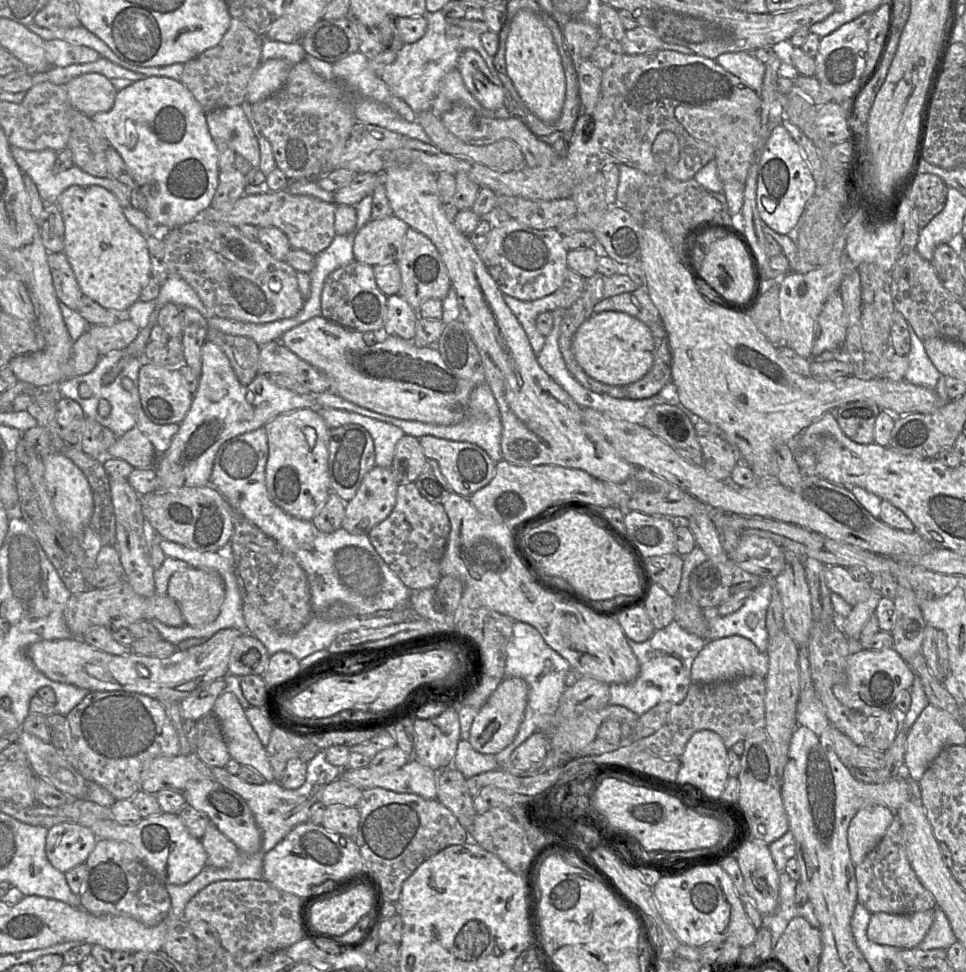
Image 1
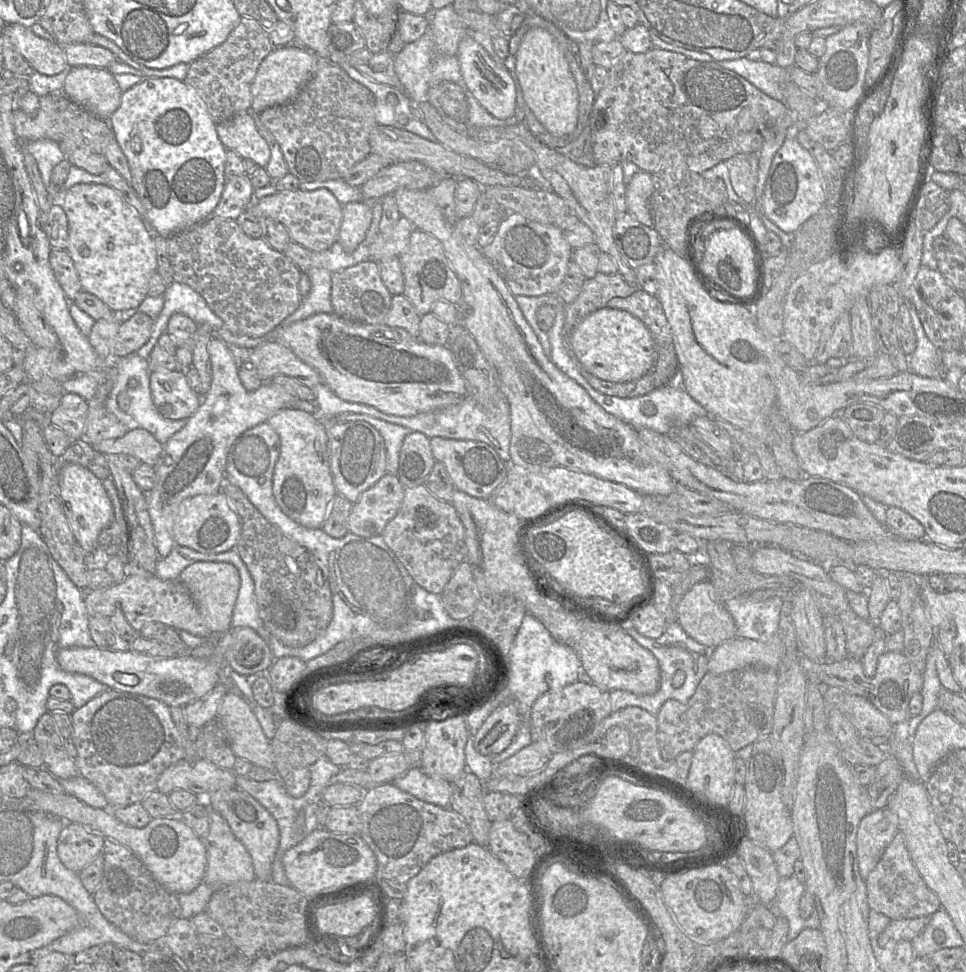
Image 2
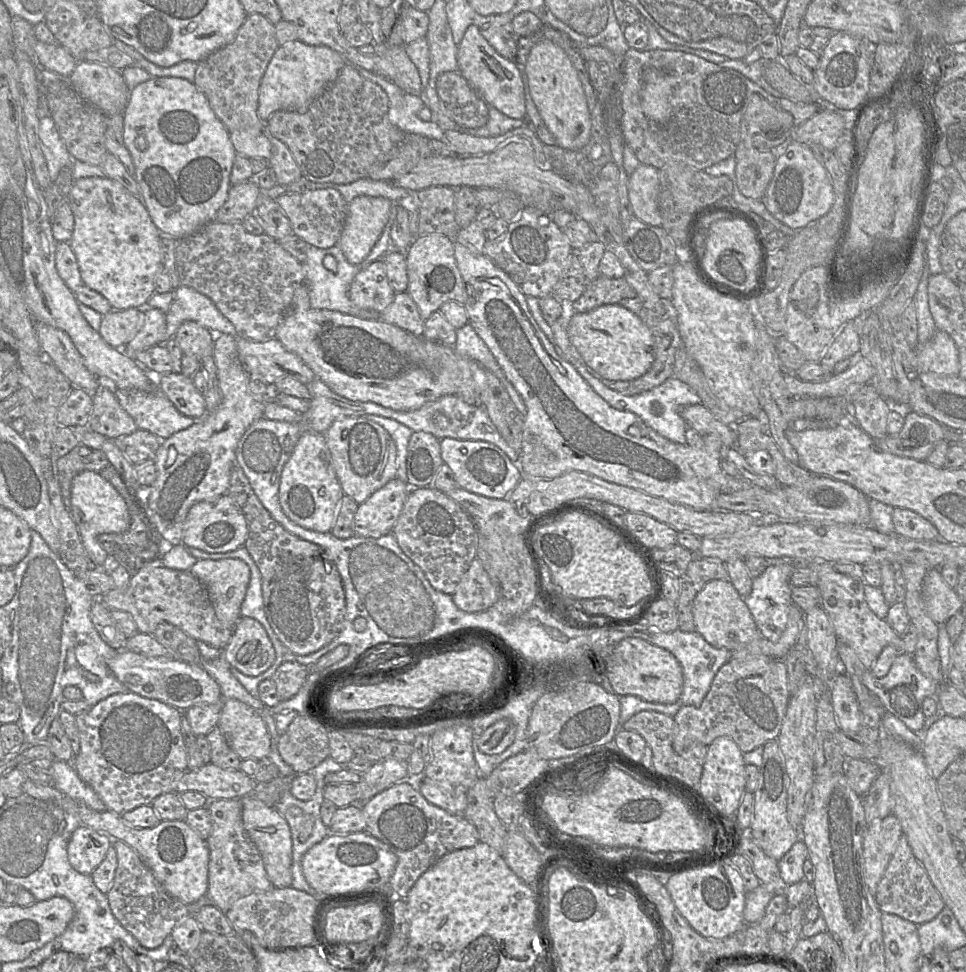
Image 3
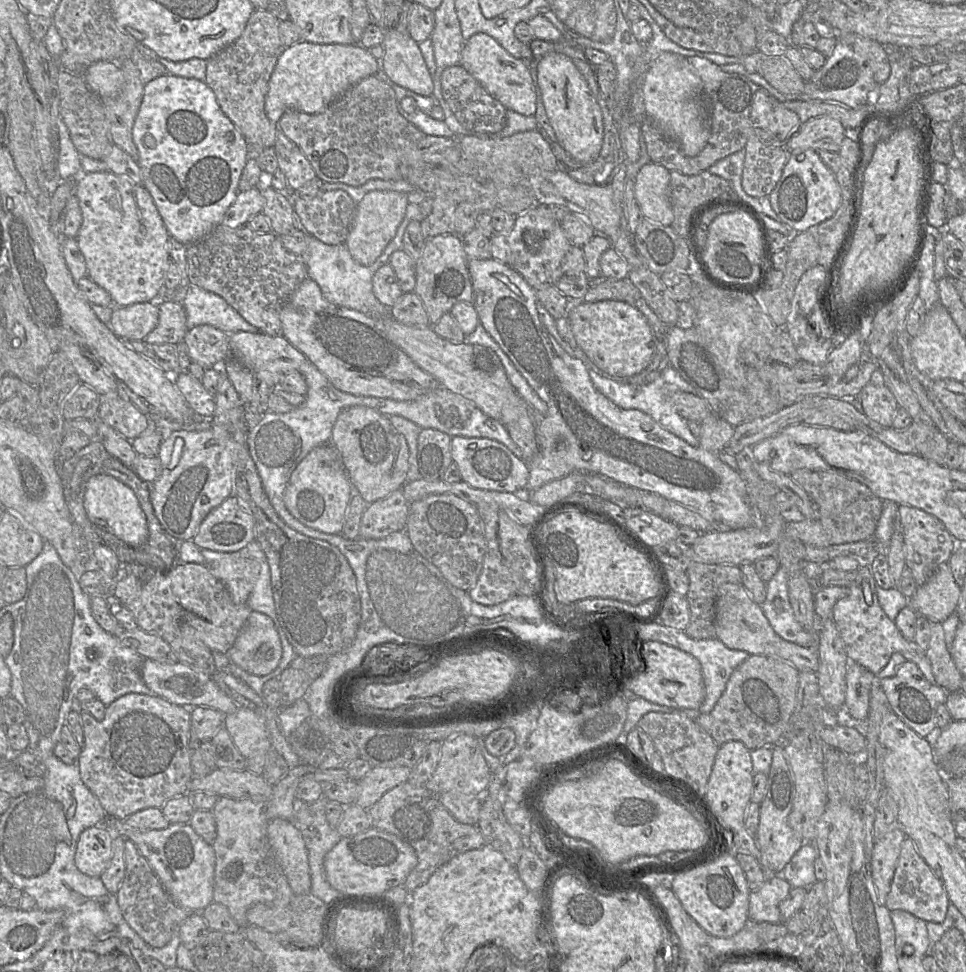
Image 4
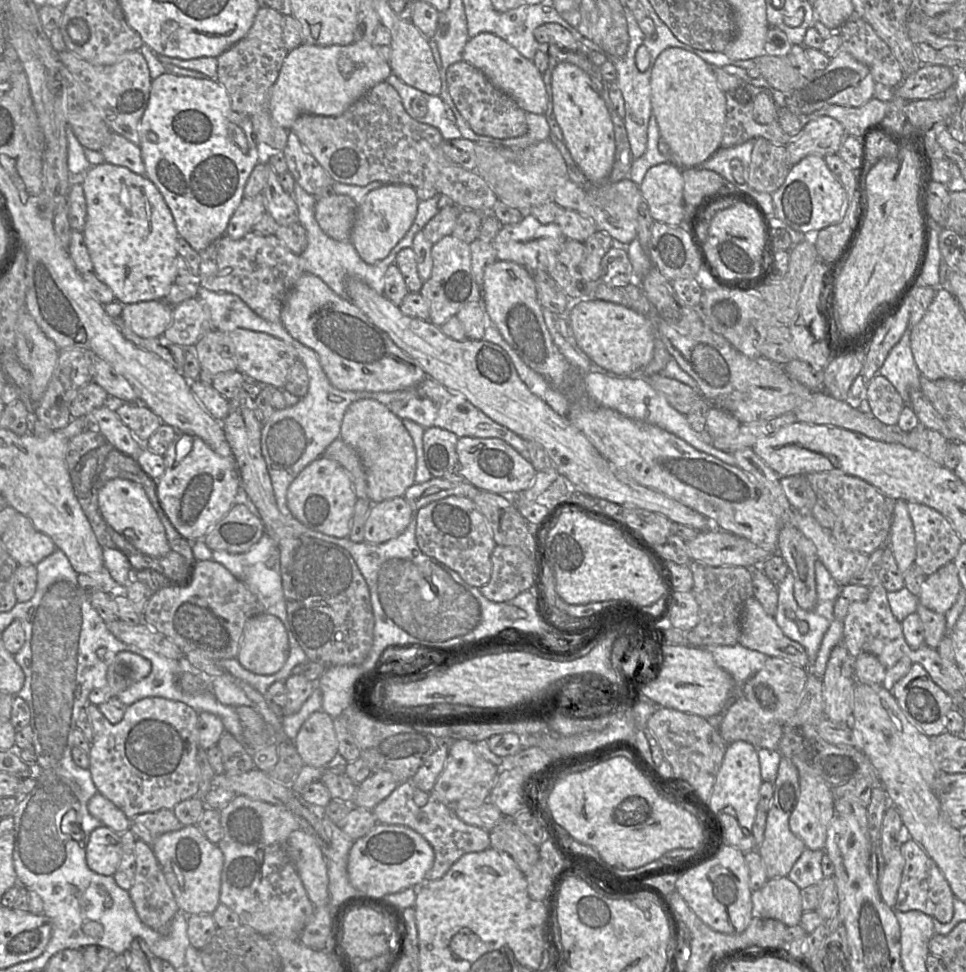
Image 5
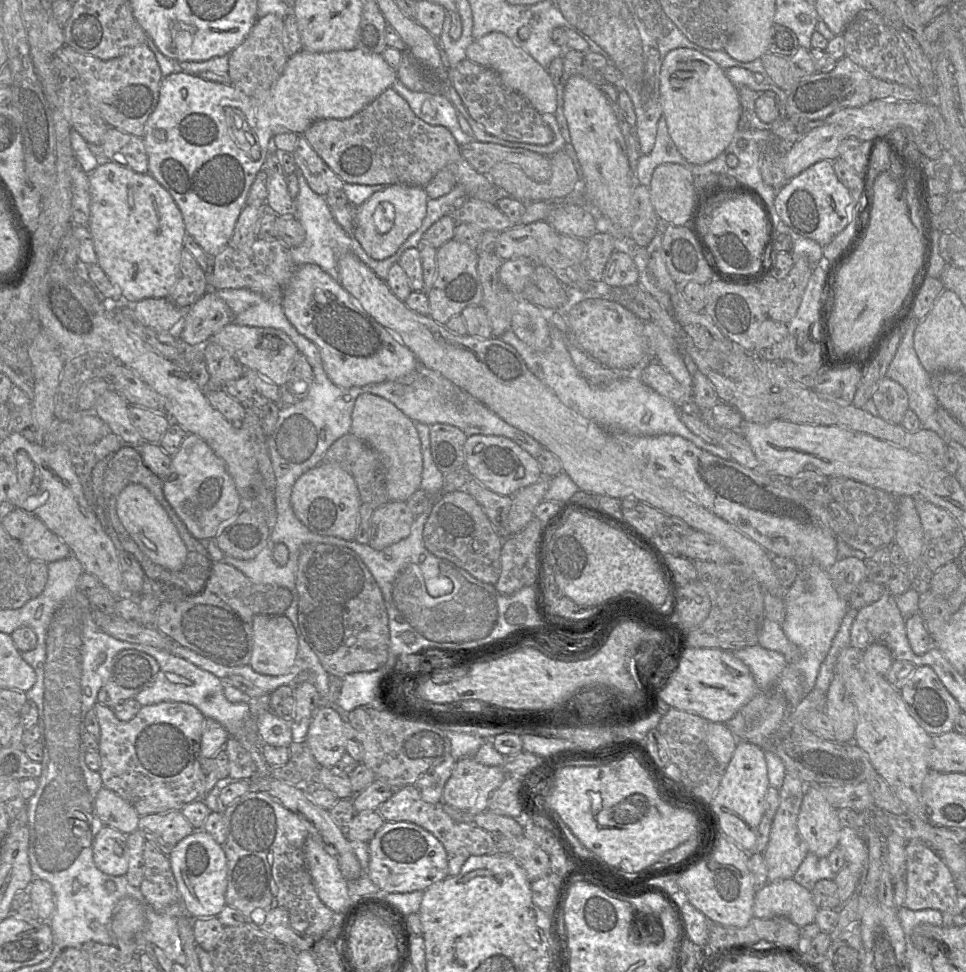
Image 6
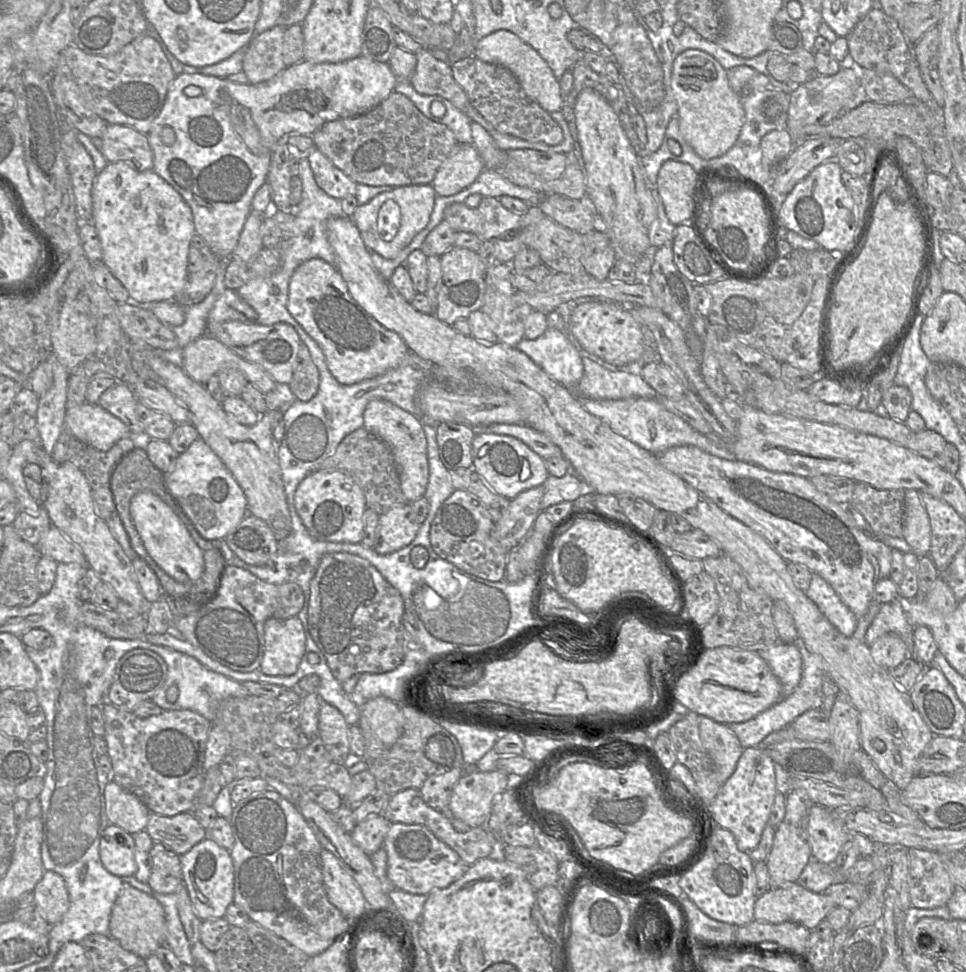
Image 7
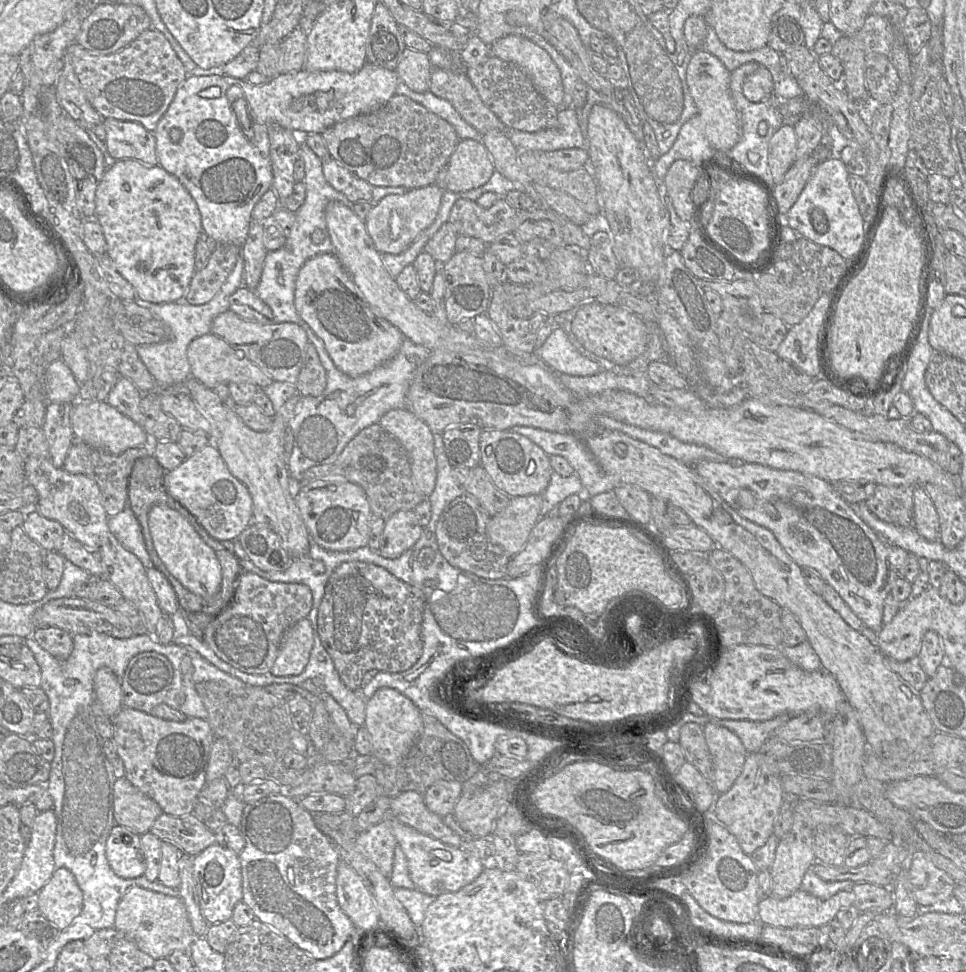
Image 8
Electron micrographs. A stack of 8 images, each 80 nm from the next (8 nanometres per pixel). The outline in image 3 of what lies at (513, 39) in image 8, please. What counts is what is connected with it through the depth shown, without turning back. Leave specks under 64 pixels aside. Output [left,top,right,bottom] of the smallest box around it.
[458,25,526,119]

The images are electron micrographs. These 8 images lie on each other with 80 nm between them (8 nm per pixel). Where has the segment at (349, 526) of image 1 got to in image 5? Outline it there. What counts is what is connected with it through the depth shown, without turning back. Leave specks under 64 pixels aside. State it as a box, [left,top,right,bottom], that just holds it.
[365,497,414,544]

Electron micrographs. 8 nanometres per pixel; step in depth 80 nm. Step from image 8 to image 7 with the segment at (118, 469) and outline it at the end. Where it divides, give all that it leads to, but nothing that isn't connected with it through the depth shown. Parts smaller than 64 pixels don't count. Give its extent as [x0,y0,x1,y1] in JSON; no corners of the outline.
[51,428,143,521]

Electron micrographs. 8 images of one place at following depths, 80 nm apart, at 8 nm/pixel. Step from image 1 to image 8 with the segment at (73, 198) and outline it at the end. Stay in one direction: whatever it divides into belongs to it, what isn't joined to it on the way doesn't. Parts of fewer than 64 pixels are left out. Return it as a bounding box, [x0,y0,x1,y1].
[95,159,203,303]

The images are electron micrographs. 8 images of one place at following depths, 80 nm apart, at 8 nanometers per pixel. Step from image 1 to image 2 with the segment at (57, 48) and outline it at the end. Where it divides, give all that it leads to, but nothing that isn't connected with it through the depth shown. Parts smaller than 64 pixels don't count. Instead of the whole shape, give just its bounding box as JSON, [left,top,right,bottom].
[63,43,118,68]

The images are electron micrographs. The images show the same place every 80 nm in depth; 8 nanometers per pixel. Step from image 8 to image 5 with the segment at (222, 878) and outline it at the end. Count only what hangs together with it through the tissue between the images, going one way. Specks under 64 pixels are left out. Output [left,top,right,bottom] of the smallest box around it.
[151,826,224,915]

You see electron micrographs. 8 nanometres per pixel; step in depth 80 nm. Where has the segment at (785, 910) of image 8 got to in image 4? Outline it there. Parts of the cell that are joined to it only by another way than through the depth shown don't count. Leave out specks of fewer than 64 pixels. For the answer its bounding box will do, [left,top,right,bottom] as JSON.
[748,875,791,923]

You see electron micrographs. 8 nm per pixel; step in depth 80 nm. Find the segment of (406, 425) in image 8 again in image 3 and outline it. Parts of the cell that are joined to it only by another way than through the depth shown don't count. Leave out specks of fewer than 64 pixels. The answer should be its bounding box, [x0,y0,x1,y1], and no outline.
[325,416,397,504]

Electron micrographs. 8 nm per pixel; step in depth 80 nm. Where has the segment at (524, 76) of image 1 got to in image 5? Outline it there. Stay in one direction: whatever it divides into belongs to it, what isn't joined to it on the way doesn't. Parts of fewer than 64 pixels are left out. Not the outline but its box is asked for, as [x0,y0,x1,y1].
[551,62,615,186]

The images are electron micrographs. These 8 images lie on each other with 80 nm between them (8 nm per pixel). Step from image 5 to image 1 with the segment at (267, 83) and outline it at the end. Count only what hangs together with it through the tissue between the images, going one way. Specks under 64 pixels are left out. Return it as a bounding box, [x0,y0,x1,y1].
[180,18,266,113]

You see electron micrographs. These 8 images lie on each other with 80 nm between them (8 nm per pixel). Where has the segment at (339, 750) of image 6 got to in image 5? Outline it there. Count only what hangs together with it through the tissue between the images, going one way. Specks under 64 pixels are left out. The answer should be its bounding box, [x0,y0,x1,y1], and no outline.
[293,710,338,768]

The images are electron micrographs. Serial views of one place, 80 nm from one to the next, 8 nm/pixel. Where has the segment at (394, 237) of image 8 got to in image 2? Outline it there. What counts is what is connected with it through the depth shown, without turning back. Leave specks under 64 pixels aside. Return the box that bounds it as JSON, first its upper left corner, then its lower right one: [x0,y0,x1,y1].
[338,201,373,253]

